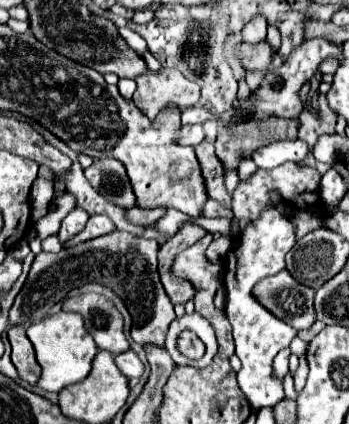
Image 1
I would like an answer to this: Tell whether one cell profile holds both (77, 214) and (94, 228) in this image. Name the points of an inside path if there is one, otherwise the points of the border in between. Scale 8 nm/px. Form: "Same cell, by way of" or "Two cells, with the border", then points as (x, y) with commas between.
Two cells, with the border (64, 246), (69, 240), (72, 240), (78, 233), (84, 230), (89, 217)

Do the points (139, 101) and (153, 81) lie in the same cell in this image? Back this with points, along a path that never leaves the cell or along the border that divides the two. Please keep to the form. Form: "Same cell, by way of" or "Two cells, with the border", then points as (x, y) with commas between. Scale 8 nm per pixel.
Same cell, by way of (149, 92)

